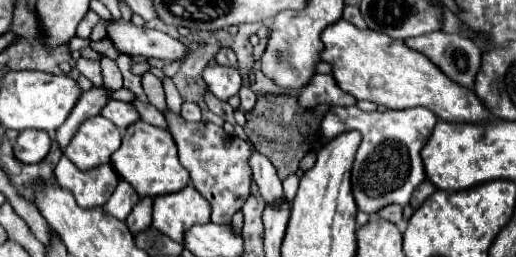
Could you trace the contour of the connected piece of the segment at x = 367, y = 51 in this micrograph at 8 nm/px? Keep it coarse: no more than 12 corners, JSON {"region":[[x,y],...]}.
{"region":[[341,19],[321,59],[355,99],[427,107],[447,123],[493,113],[399,39]]}

